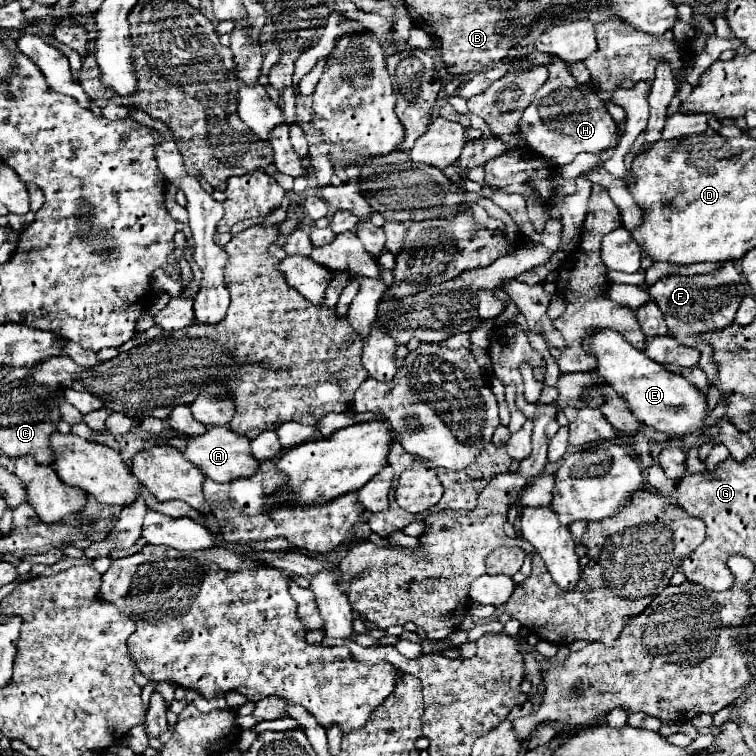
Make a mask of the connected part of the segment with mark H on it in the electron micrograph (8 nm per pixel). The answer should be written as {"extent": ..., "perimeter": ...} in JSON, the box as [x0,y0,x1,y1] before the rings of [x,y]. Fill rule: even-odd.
{"extent":[518,56,620,167],"perimeter":[[[552,56],[548,70],[550,76],[546,84],[538,90],[530,108],[524,110],[518,136],[522,136],[536,154],[558,164],[558,167],[570,164],[581,152],[600,154],[614,148],[620,140],[620,130],[598,94],[588,84],[578,84],[570,74],[568,64],[560,58]]]}

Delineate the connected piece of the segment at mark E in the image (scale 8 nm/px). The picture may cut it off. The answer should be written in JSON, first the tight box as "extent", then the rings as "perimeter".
{"extent":[584,330,708,436],"perimeter":[[[600,330],[594,332],[594,336],[590,334],[584,346],[598,360],[596,372],[602,374],[602,378],[630,404],[630,410],[634,410],[636,418],[640,418],[642,424],[674,436],[692,434],[704,426],[704,420],[708,416],[706,394],[700,392],[684,376],[674,374],[664,364],[648,358],[642,350],[634,348],[622,334],[614,330]]]}

